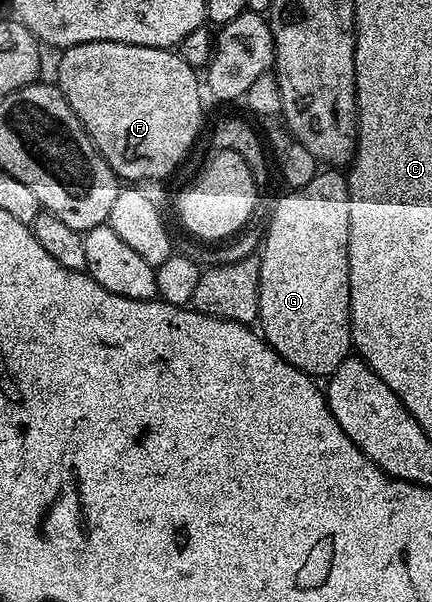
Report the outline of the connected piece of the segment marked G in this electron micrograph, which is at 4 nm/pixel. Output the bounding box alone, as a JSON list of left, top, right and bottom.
[258,168,354,380]

